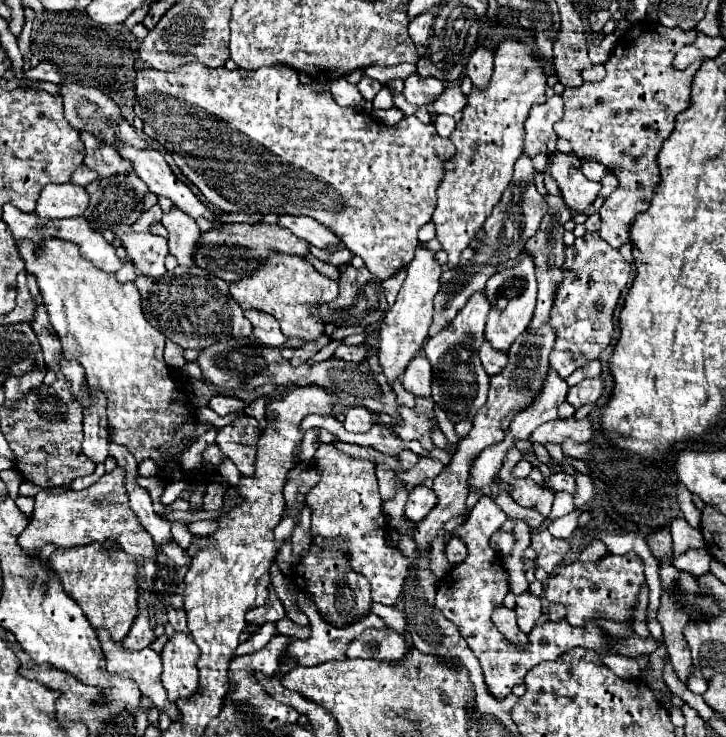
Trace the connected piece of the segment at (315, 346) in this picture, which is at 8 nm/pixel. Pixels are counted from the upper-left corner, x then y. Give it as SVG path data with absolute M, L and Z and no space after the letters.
M321 336L319 340L315 340L315 342L307 342L305 346L301 346L301 348L295 348L295 352L293 352L293 358L289 360L293 366L301 366L301 364L305 364L309 358L313 358L327 342L329 342L331 338L329 336Z

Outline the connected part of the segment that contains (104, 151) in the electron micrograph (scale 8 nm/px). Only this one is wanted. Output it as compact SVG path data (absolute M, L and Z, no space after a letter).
M81 132L81 140L87 148L85 166L95 170L99 174L99 178L109 178L115 174L133 172L133 164L129 164L129 160L123 160L111 146L97 140L89 132Z

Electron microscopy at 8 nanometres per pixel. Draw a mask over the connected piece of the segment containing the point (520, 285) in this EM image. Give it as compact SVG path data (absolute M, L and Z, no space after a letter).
M525 258L519 266L507 268L505 272L491 276L483 292L491 304L491 312L487 316L487 326L485 326L485 340L493 344L493 348L507 352L511 344L517 340L517 336L525 332L525 328L533 318L533 308L537 300L537 280L535 280L533 260Z

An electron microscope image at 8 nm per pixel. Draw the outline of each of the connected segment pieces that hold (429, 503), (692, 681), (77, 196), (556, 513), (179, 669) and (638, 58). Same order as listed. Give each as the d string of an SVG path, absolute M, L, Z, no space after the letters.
M417 486L409 494L409 500L405 506L405 516L411 518L413 522L421 522L435 504L437 504L435 492L429 490L427 486Z
M693 670L693 672L691 672L687 688L689 688L691 692L695 692L695 694L703 694L703 692L707 690L707 680L701 676L699 670Z
M47 184L37 200L35 214L41 220L61 220L71 216L83 216L89 204L85 188L75 184Z
M555 492L555 502L553 502L553 508L551 508L551 514L545 518L545 522L543 522L539 528L531 528L531 534L547 530L549 524L551 524L555 518L561 518L561 516L569 514L571 510L573 510L573 496L567 494L567 492Z
M177 632L173 638L167 640L161 652L163 660L161 682L171 702L191 698L201 690L197 656L199 656L197 644L189 634Z
M643 20L615 42L605 62L607 76L601 82L563 90L565 116L555 124L557 136L569 140L575 154L583 160L597 158L619 180L617 190L605 198L601 214L601 238L613 248L629 242L631 222L651 204L653 188L659 182L657 154L675 126L675 116L689 108L691 82L703 62L693 62L685 70L673 68L673 56L697 38L697 30L665 28Z

